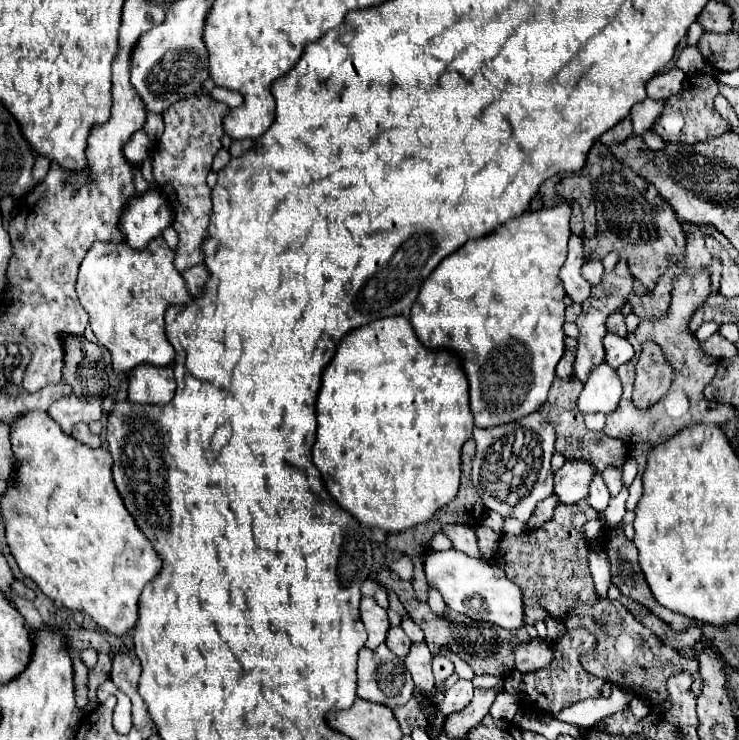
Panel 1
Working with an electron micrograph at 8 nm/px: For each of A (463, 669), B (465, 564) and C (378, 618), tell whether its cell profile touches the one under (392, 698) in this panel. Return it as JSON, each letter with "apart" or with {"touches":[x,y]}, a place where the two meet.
{"A":"apart","B":"apart","C":{"touches":[375,648]}}

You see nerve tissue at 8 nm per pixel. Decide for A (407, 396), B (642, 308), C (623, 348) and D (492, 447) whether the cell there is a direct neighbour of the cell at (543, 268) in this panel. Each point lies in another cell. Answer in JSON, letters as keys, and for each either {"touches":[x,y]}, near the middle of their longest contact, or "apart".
{"A":{"touches":[453,355]},"B":"apart","C":"apart","D":{"touches":[508,423]}}

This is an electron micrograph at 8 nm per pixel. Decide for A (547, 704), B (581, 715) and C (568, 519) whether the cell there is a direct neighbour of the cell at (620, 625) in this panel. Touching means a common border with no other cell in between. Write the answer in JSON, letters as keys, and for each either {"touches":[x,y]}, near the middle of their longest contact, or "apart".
{"A":{"touches":[586,652]},"B":{"touches":[624,688]},"C":{"touches":[580,602]}}

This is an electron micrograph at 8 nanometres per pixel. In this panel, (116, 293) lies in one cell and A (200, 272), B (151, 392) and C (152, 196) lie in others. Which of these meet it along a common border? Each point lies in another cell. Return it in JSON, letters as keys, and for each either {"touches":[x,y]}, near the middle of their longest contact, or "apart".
{"A":{"touches":[186,285]},"B":{"touches":[151,365]},"C":{"touches":[140,249]}}

